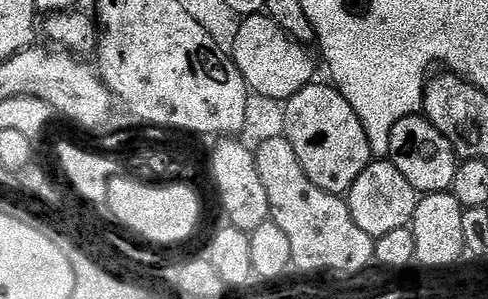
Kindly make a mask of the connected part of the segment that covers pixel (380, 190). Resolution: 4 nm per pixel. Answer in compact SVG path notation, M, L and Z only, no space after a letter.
M372 160L364 172L356 176L345 200L346 207L352 212L352 220L356 220L356 228L377 240L380 236L388 236L388 232L396 232L396 228L410 225L419 197L418 190L404 180L400 168L393 166L389 160Z

